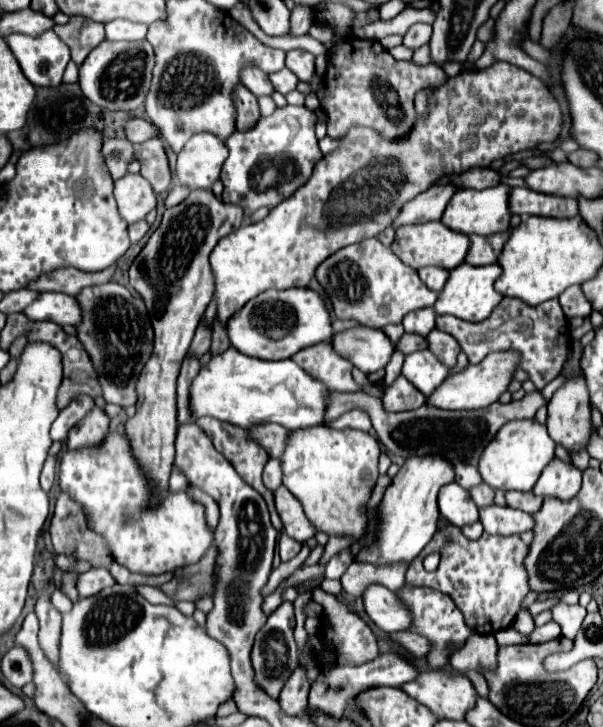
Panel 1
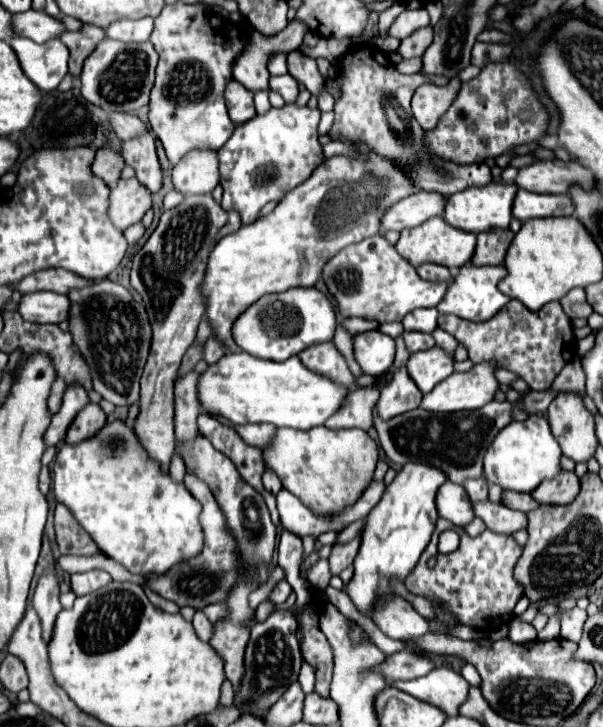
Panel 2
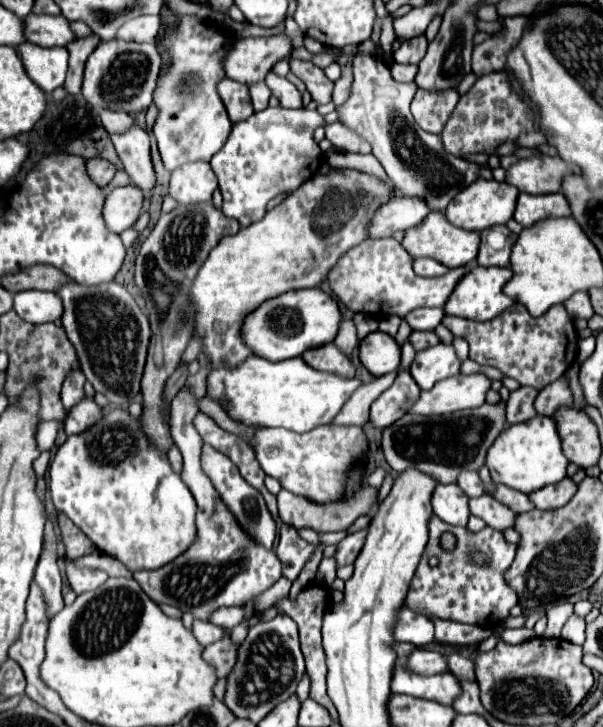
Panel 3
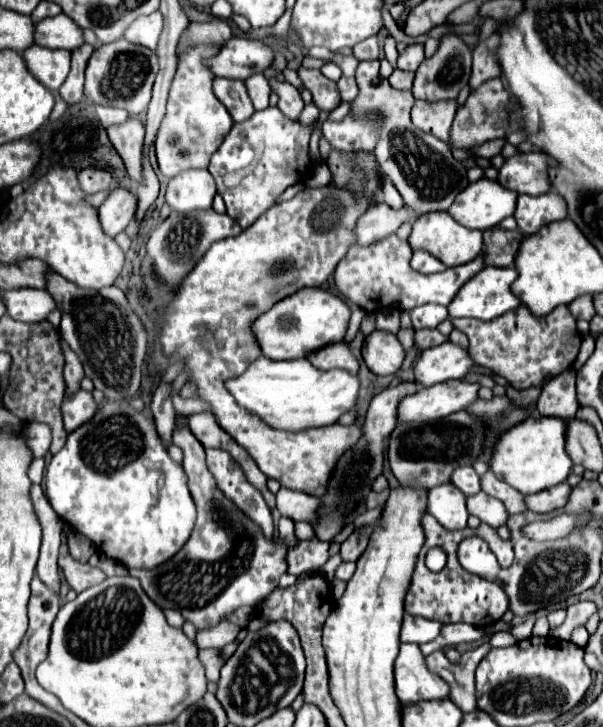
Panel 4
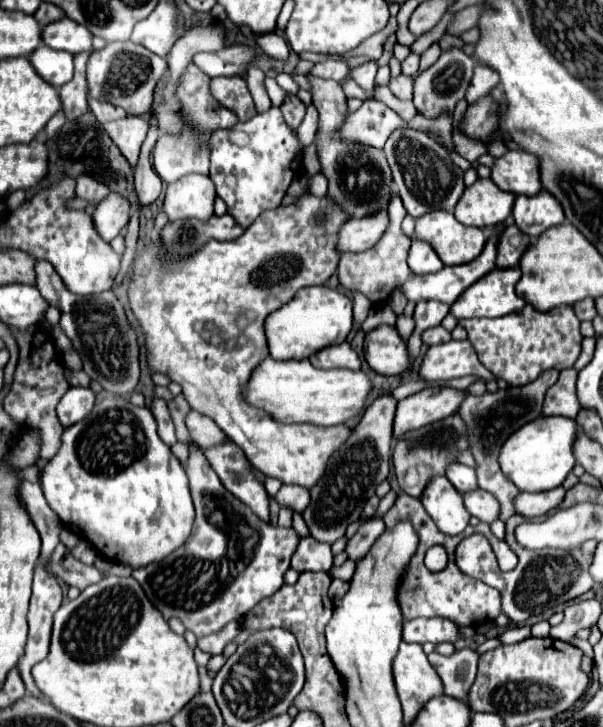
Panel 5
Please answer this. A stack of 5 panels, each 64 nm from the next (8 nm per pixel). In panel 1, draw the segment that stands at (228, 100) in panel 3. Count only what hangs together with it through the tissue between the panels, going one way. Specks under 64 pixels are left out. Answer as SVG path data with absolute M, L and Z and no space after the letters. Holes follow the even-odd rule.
M238 84L232 90L232 100L236 106L236 130L252 128L256 124L256 120L260 118L256 96L252 92L248 92L248 88Z

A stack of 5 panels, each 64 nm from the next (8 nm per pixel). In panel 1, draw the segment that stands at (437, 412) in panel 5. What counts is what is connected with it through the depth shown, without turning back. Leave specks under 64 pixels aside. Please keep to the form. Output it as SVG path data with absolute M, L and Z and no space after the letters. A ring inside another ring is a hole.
M492 352L480 364L470 364L464 370L448 376L428 398L426 404L442 410L478 410L494 404L502 392L506 392L512 374L516 370L518 356L516 352Z

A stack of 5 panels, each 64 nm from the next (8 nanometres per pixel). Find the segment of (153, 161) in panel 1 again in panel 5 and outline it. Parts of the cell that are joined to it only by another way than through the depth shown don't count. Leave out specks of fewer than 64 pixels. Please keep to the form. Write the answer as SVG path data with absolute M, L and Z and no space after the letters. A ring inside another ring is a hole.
M124 116L120 120L112 120L112 122L104 124L104 130L114 140L114 144L120 148L120 152L126 156L126 160L132 166L136 166L140 146L146 138L148 126L150 126L148 120L144 120L140 116Z

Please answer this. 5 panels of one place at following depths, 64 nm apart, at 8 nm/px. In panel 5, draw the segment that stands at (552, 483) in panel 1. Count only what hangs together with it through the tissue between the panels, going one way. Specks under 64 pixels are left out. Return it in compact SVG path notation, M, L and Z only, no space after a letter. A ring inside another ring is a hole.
M554 488L548 492L520 492L514 500L514 510L520 516L526 518L536 518L536 516L544 516L546 512L550 512L552 508L556 508L562 498L564 498L564 488Z

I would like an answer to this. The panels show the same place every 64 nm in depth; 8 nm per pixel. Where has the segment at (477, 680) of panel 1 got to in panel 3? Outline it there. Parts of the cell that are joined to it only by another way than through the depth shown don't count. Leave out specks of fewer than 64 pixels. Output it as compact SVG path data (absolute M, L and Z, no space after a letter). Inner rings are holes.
M454 652L448 656L448 666L454 670L454 674L460 674L460 676L466 676L466 678L472 678L474 680L474 664L470 664L468 658L464 658L462 654Z

